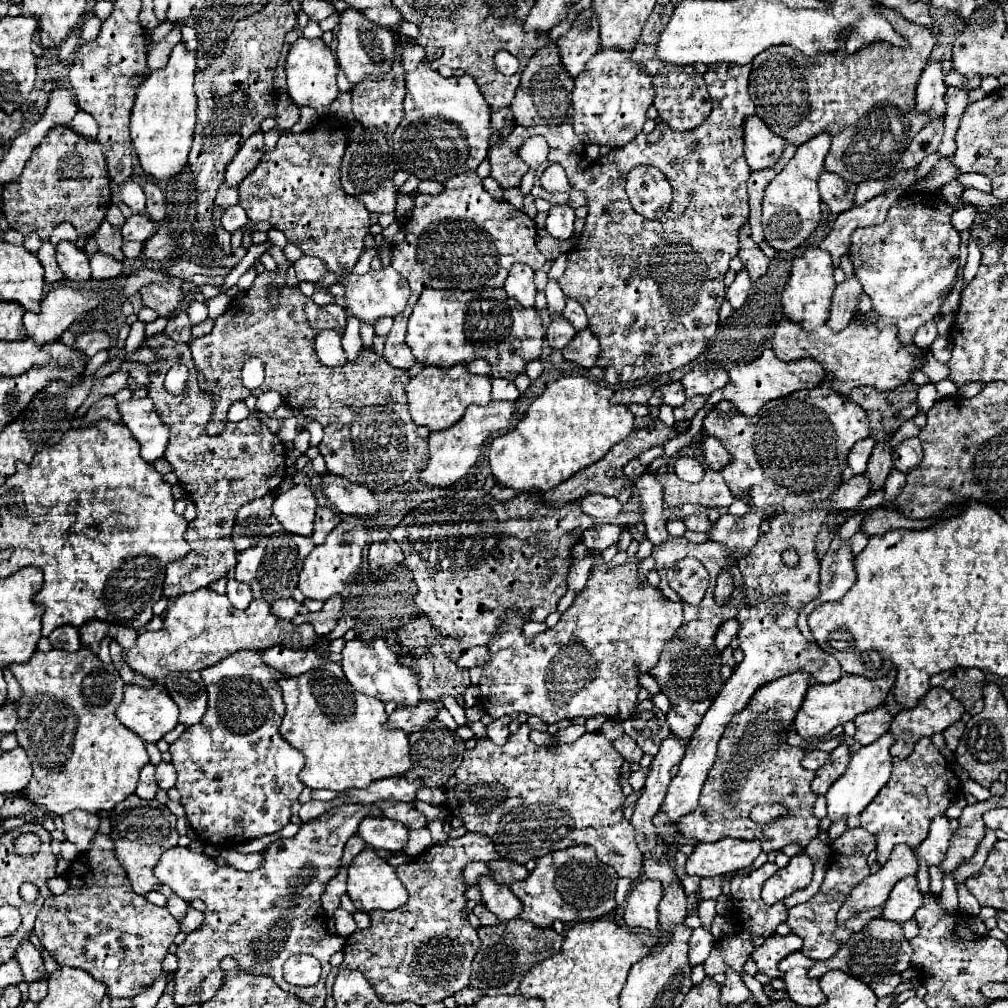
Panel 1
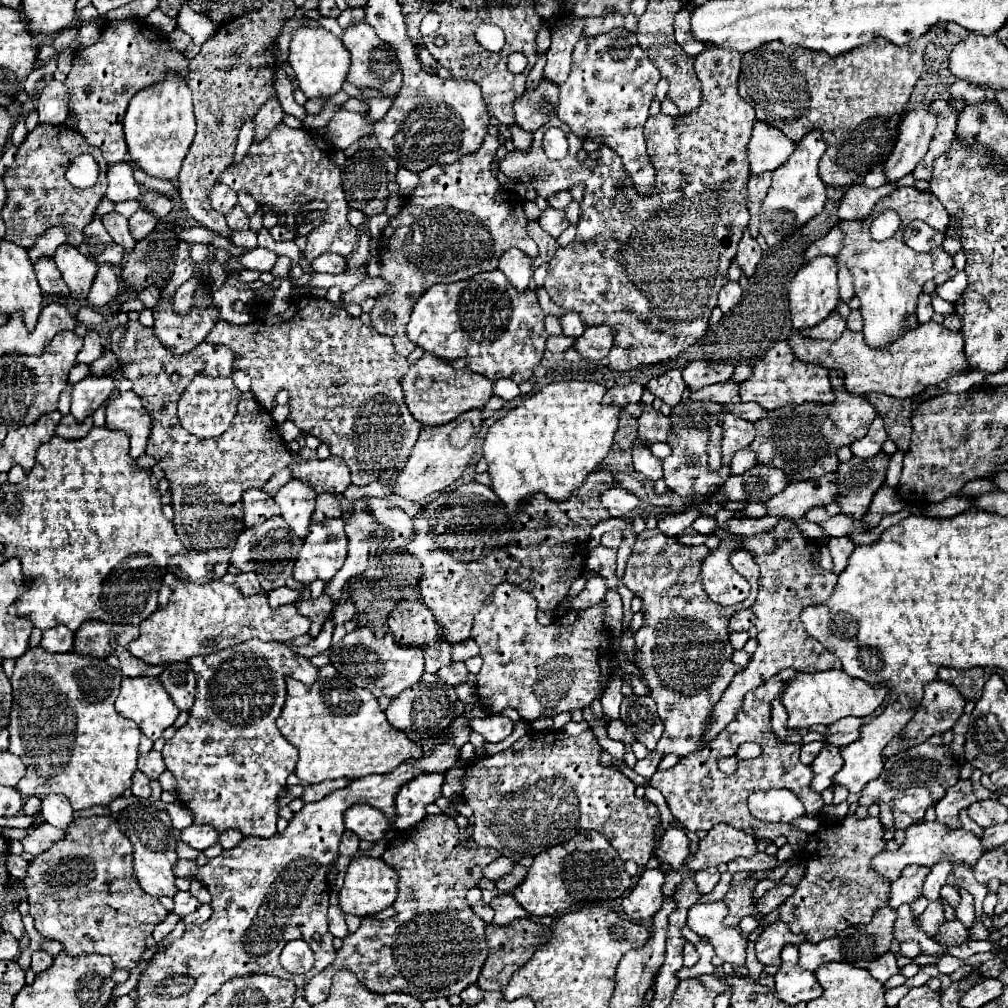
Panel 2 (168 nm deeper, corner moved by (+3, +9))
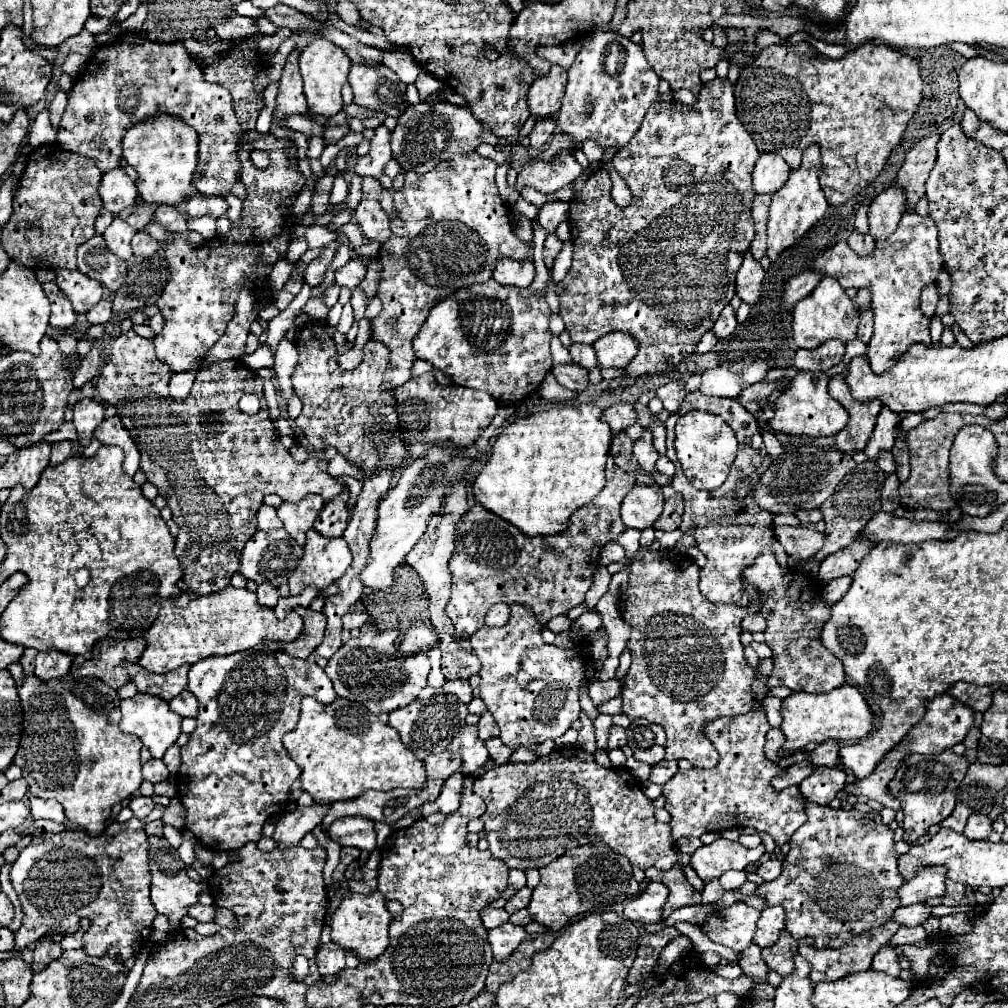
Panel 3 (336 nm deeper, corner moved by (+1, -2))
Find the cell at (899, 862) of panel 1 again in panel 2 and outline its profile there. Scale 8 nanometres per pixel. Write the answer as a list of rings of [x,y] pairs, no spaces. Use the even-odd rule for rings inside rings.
[[[922,822],[922,824],[914,824],[914,826],[906,828],[906,840],[904,840],[904,844],[898,850],[894,850],[894,852],[880,852],[878,856],[874,856],[870,868],[874,868],[874,872],[878,872],[878,876],[886,876],[888,882],[894,882],[902,874],[902,870],[906,866],[910,866],[910,864],[930,866],[930,864],[936,864],[936,860],[940,860],[942,856],[952,856],[952,860],[956,864],[974,866],[984,852],[986,850],[984,850],[980,838],[970,834],[970,832],[964,832],[962,828],[948,830],[940,822]]]

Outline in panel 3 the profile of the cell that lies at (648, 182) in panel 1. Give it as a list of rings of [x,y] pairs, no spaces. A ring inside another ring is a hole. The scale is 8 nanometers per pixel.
[[[610,25],[596,27],[588,37],[584,37],[582,49],[568,71],[568,85],[566,85],[566,95],[562,99],[562,107],[558,111],[558,125],[566,135],[574,137],[578,143],[586,139],[596,139],[602,147],[622,149],[640,129],[640,123],[648,107],[658,99],[658,81],[660,77],[648,65],[640,45],[612,31]]]

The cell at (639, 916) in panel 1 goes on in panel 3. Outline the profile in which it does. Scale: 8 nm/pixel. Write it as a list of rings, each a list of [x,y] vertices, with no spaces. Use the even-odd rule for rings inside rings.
[[[648,883],[648,887],[624,907],[624,917],[634,923],[660,923],[662,909],[668,897],[664,883]]]

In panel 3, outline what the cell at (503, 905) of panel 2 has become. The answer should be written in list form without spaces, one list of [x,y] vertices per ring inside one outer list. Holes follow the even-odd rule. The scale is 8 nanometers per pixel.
[[[504,923],[492,931],[488,931],[488,941],[492,945],[492,953],[496,961],[508,959],[512,955],[512,951],[516,951],[516,947],[524,941],[526,931],[524,927],[512,925],[512,923]]]

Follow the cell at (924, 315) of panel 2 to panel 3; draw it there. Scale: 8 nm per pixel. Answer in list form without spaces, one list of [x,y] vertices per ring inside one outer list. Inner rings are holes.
[[[930,283],[928,287],[924,287],[922,295],[920,295],[920,309],[926,317],[932,317],[936,311],[936,303],[938,303],[938,293],[936,293],[936,283]]]

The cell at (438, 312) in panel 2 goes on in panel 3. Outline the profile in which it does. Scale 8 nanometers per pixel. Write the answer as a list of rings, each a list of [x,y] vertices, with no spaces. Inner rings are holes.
[[[538,245],[532,249],[538,255],[538,273],[534,283],[530,283],[524,291],[508,285],[500,285],[494,279],[488,279],[478,285],[468,285],[448,297],[446,301],[438,303],[420,331],[414,335],[414,353],[418,359],[424,359],[440,369],[444,375],[452,379],[454,385],[482,389],[490,393],[500,403],[520,403],[538,391],[542,379],[552,369],[550,357],[550,307],[544,299],[546,283],[548,283],[548,269],[542,261],[542,249]]]

